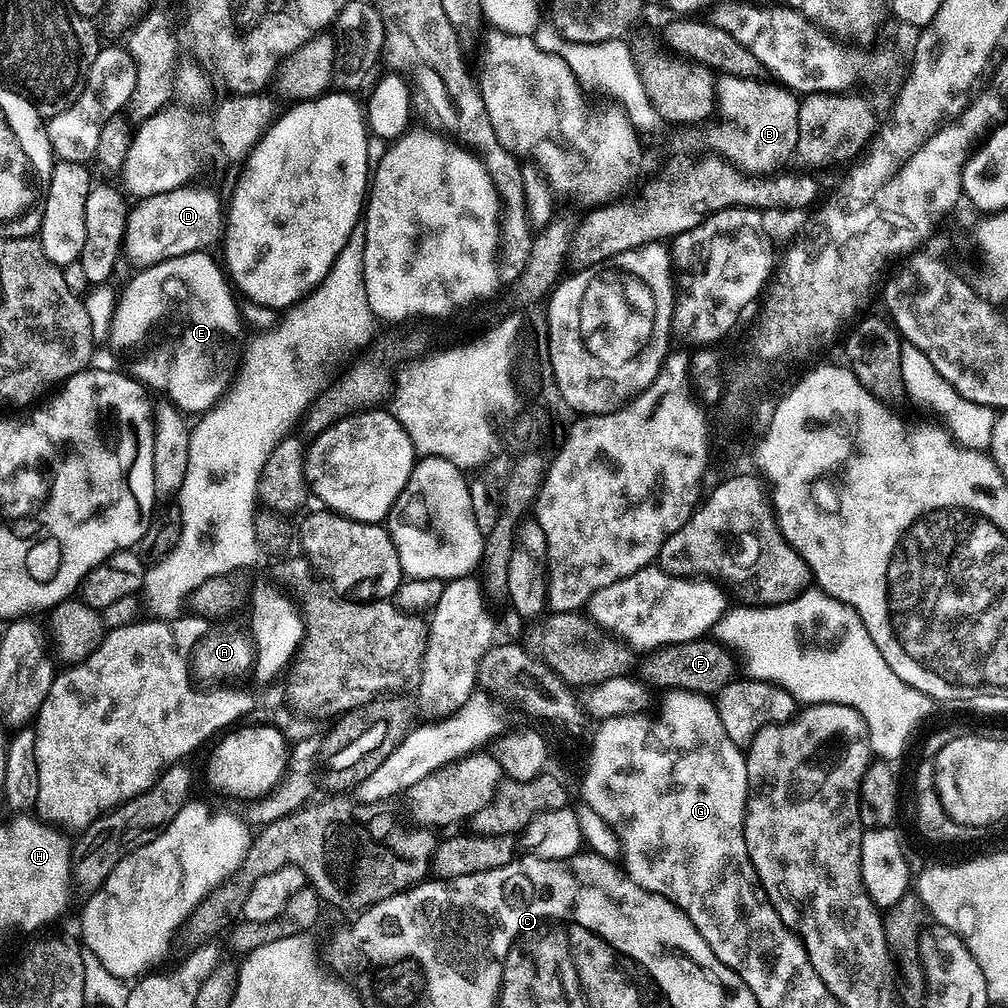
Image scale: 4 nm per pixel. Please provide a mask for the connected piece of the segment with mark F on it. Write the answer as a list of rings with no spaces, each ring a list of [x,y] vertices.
[[[701,638],[690,642],[667,644],[664,648],[649,651],[645,656],[648,657],[645,658],[644,662],[642,660],[639,663],[638,676],[645,684],[656,690],[696,692],[699,696],[711,697],[720,692],[722,686],[726,686],[738,676],[738,672],[736,672],[738,660],[733,649],[721,644],[715,638]]]

